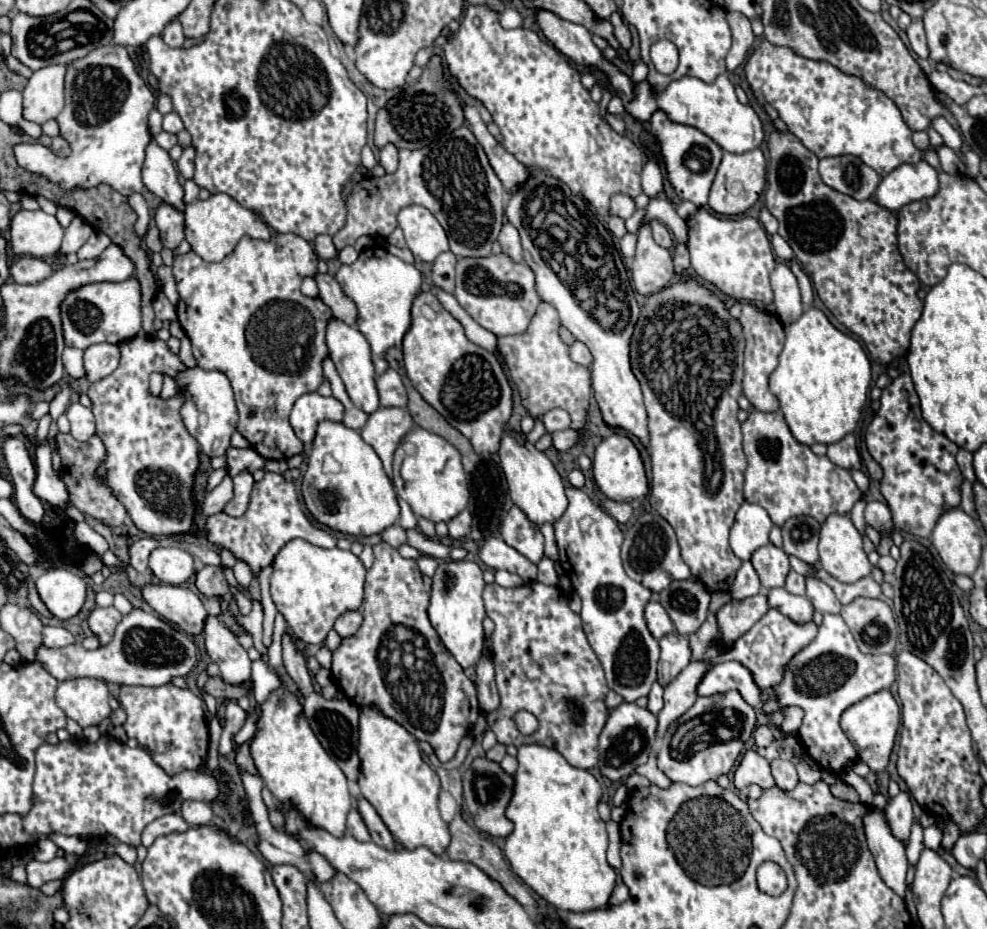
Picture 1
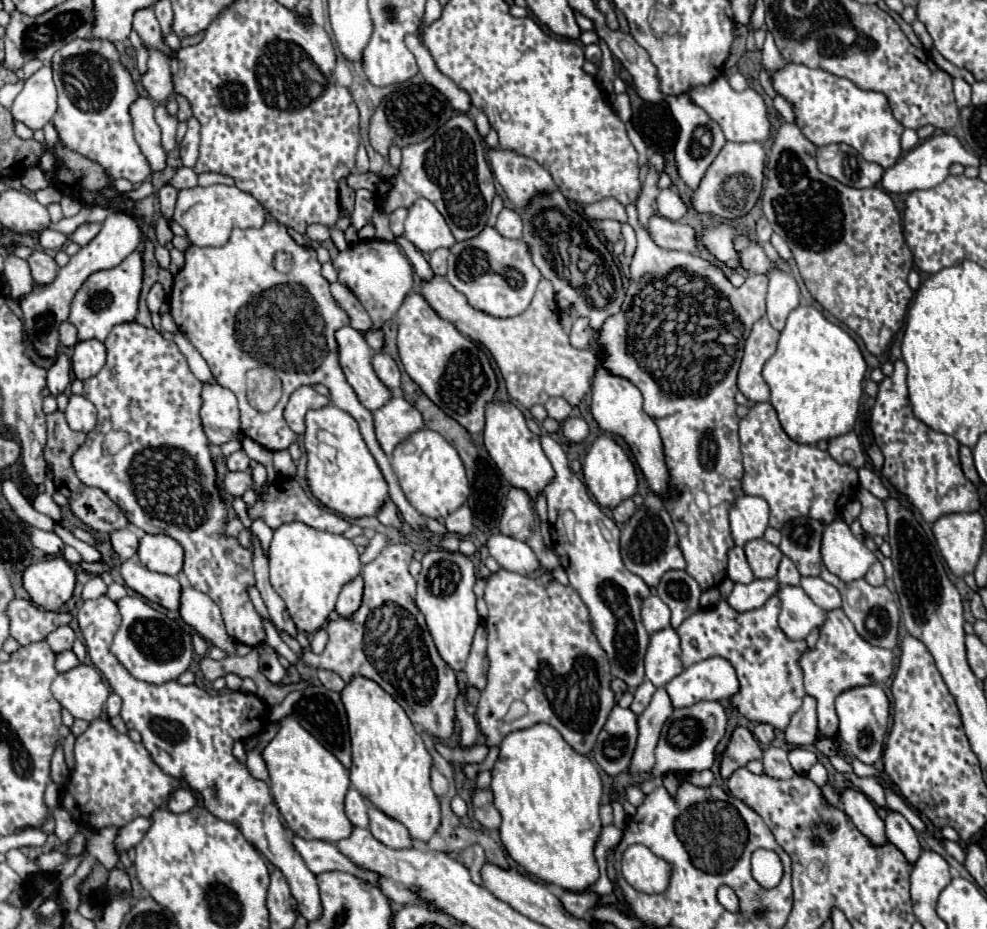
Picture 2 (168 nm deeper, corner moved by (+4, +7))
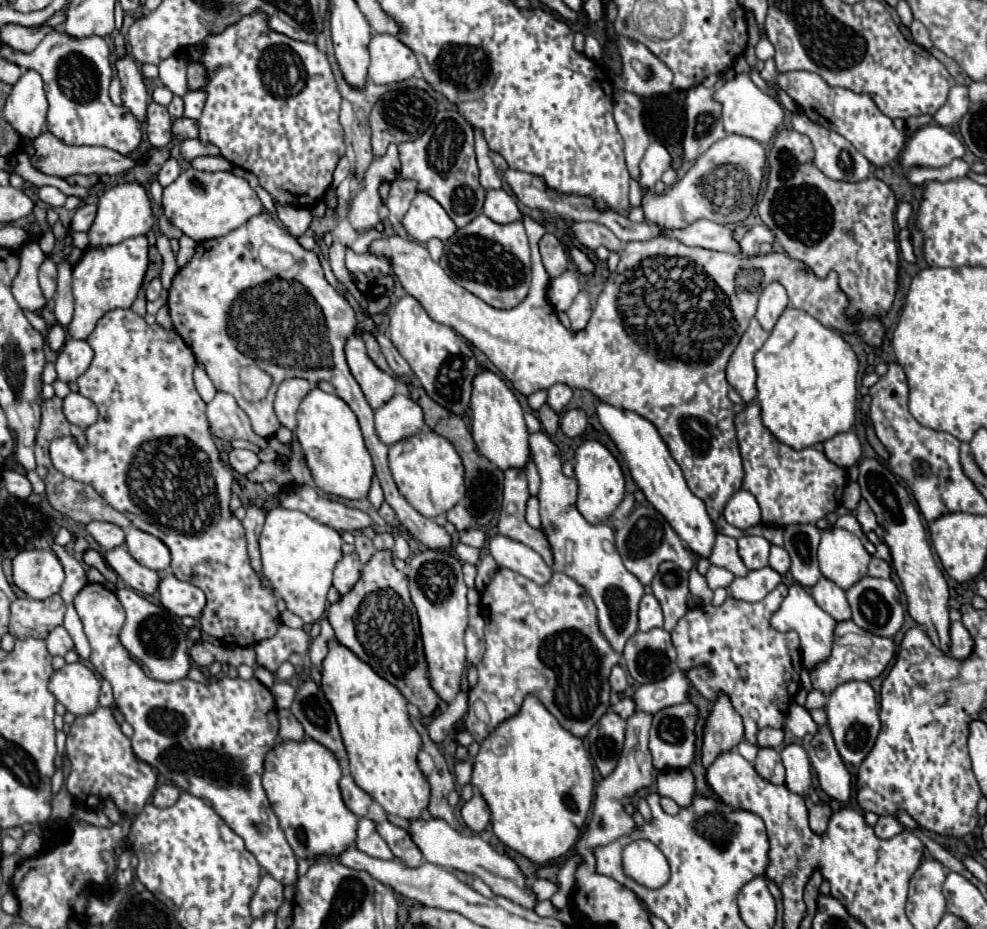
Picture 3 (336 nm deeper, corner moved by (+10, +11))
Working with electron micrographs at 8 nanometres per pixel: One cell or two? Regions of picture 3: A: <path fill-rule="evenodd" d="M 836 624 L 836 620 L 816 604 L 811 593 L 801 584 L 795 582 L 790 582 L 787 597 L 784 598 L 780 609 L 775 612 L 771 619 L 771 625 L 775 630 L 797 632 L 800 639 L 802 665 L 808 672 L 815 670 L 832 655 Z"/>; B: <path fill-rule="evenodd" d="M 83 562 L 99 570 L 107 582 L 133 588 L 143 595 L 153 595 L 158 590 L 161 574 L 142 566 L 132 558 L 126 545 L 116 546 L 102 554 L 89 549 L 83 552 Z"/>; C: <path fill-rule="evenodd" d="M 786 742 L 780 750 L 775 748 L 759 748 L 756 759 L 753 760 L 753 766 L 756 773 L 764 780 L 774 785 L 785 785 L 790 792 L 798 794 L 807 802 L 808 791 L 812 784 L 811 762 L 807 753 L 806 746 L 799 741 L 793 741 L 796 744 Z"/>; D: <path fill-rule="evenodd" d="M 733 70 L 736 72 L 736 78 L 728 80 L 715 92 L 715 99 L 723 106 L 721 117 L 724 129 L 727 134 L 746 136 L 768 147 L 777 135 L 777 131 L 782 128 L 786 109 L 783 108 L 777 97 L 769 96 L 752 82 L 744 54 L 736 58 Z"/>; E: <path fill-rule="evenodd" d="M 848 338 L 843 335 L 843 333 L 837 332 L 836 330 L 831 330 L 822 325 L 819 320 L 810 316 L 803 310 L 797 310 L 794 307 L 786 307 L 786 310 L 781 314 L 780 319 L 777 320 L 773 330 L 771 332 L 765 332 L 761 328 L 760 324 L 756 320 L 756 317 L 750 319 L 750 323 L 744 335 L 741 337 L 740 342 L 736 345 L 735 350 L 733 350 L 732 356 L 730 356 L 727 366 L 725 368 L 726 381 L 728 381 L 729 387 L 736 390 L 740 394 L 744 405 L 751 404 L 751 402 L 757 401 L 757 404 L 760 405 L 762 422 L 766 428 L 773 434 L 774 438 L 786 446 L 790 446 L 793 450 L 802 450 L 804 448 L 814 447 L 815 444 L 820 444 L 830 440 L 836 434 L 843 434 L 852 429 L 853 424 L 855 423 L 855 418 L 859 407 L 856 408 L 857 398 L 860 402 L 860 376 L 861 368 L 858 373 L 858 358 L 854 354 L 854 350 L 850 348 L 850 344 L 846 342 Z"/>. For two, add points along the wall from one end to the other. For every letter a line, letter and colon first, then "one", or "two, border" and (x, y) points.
A: one
B: two, border (102, 554), (104, 562), (120, 581)
C: two, border (779, 750), (784, 769), (785, 784)
D: one
E: two, border (769, 332), (763, 344), (753, 356), (756, 376), (755, 400)

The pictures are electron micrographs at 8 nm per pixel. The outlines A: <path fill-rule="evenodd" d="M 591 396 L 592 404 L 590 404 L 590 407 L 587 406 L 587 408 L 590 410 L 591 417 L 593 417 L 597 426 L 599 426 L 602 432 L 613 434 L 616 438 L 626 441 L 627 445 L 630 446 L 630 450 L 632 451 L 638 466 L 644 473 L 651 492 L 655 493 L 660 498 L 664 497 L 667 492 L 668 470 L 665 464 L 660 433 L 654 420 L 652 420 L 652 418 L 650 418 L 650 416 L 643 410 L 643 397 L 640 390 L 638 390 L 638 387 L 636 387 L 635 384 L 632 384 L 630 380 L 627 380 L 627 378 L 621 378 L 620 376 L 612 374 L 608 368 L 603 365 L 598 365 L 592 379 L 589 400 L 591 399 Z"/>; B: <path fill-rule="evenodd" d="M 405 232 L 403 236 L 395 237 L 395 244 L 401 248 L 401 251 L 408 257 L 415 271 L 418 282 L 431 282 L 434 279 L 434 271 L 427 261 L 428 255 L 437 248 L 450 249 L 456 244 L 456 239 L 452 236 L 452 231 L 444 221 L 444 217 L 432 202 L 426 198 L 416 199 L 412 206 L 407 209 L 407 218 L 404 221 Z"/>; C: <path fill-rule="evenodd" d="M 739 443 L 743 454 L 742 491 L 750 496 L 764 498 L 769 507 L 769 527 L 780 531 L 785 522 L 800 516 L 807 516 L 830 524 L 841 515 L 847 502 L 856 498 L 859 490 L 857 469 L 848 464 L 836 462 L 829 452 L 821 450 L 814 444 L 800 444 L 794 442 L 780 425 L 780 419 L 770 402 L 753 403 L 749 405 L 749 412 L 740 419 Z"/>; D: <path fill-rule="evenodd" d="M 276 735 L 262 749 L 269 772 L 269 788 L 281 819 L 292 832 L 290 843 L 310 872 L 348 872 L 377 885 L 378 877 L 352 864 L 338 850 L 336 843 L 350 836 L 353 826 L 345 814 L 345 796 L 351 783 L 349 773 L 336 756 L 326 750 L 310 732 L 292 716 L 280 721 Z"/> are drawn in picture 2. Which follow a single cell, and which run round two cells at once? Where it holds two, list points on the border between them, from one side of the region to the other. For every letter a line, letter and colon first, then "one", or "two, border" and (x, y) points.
A: one
B: two, border (403, 237), (420, 252), (426, 254)
C: one
D: two, border (292, 833), (295, 832), (304, 838), (326, 839), (335, 843)

